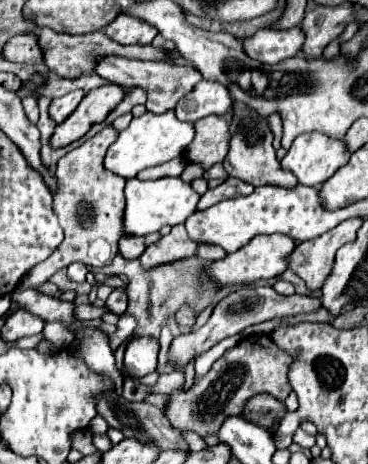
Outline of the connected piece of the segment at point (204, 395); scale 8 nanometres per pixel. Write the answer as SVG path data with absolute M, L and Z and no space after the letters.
M271 335L245 337L243 341L239 341L239 345L219 357L205 377L195 377L195 383L189 389L173 391L173 395L167 395L165 417L169 419L171 427L181 433L195 431L201 439L205 439L207 435L217 435L221 423L229 415L243 417L241 407L245 407L245 399L249 399L249 395L259 395L261 391L265 391L267 395L275 395L275 399L285 401L293 391L287 381L291 363L293 357L279 351Z

